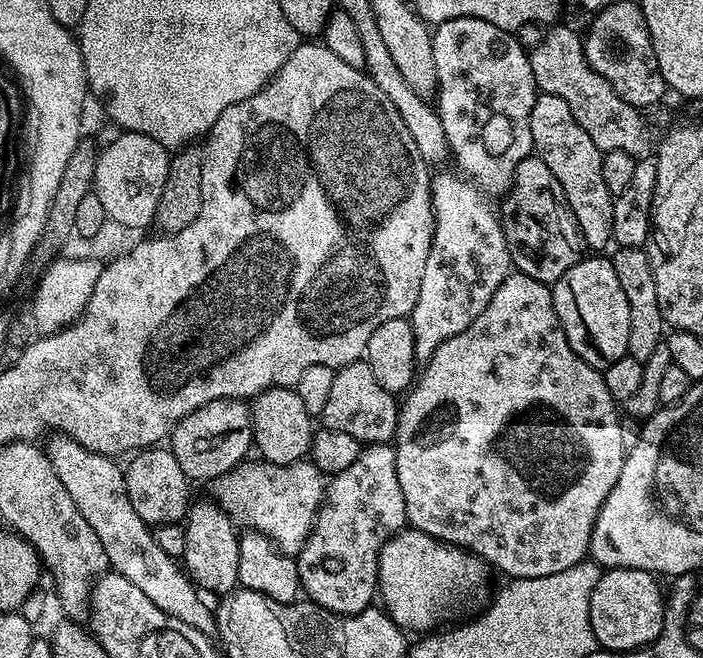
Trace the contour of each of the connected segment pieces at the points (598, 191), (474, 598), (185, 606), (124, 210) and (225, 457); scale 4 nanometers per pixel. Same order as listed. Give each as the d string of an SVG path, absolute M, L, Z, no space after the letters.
M540 92L537 95L530 110L530 134L535 155L550 166L554 178L562 182L562 190L566 190L566 202L570 202L585 245L592 250L604 250L607 244L613 243L614 230L614 197L602 179L604 153L594 146L594 138L578 126L578 118L574 118L570 106L566 106L566 98L554 98L554 94Z
M411 526L405 527L403 532L400 532L397 536L392 536L388 541L385 542L385 544L380 547L380 557L376 559L376 565L378 566L378 574L380 575L378 581L378 596L381 601L384 599L382 604L386 609L389 618L392 619L400 629L410 630L410 628L413 628L414 631L420 632L416 634L424 634L429 630L439 629L441 625L443 625L440 623L442 623L443 620L447 618L447 616L454 615L455 612L463 606L463 604L476 604L479 602L479 600L484 599L484 601L487 601L489 599L488 579L494 575L493 569L489 566L488 563L486 563L483 558L481 558L481 556L475 556L473 552L462 548L449 546L442 540L435 540L434 537L432 537L430 534L426 534L422 530L418 530L417 528Z
M56 434L46 451L50 458L50 466L54 466L54 474L58 474L62 486L66 486L66 494L74 498L74 506L78 506L78 514L90 522L90 530L98 534L98 542L102 542L102 550L106 550L111 571L122 574L129 582L134 582L154 606L166 610L174 618L194 626L202 635L209 638L217 635L216 617L213 609L203 600L195 584L188 579L187 573L178 563L177 557L166 554L154 542L153 529L142 518L138 518L138 510L130 506L130 498L126 494L124 481L125 469L120 468L115 459L103 456L78 442L72 436Z
M123 131L118 142L97 155L94 191L102 198L109 220L143 229L155 221L158 198L162 198L162 186L166 186L169 159L169 149L154 142L154 138L130 131Z
M221 398L206 402L206 406L198 406L172 427L171 440L170 451L174 458L178 458L182 474L186 474L192 482L211 482L235 468L247 457L244 455L248 451L253 451L252 409L244 400Z

